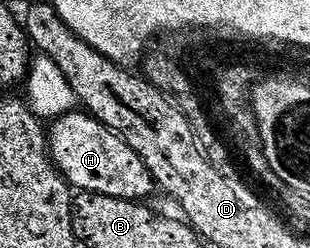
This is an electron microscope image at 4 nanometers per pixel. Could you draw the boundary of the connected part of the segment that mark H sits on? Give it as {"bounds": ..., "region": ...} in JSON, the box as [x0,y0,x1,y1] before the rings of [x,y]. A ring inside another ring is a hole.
{"bounds":[47,110,153,201],"region":[[[72,110],[50,121],[47,151],[52,164],[72,189],[81,192],[109,194],[113,198],[142,201],[153,189],[145,162],[111,128],[107,128],[87,110]]]}

